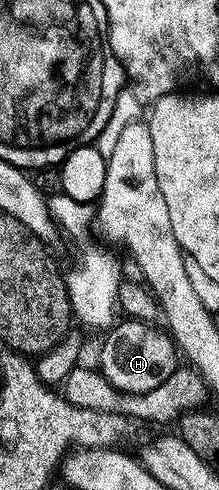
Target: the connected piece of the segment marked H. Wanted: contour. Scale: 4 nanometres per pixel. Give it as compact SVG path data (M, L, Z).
M131 319L121 321L105 334L107 337L100 349L99 372L122 393L143 394L144 391L160 387L178 368L178 352L173 338L167 332L155 331L155 326L147 322Z

